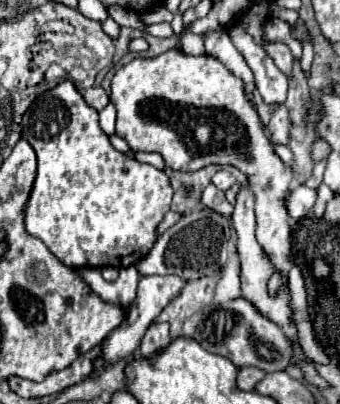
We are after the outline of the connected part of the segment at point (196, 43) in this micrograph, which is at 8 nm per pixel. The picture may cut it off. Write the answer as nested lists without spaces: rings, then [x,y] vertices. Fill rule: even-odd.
[[[184,25],[184,31],[182,31],[182,51],[188,55],[204,53],[204,39],[200,35],[196,37],[192,31],[188,31],[188,25]]]

